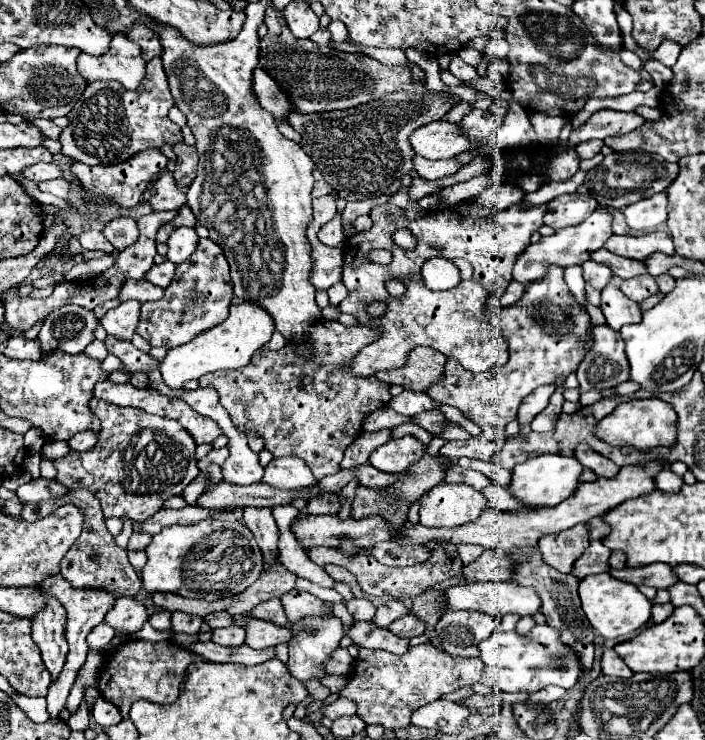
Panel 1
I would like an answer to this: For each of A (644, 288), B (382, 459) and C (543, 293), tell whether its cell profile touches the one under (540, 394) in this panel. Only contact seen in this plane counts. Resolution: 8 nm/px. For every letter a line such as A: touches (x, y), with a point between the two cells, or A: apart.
A: apart
B: apart
C: touches (529, 394)

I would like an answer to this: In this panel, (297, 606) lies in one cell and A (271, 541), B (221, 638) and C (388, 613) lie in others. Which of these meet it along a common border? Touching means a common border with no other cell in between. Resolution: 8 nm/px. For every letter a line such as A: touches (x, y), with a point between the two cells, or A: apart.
A: apart
B: apart
C: apart

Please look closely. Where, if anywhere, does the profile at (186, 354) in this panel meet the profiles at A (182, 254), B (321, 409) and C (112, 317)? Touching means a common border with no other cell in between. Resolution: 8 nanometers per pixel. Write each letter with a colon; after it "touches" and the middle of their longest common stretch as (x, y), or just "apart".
A: apart
B: touches (230, 369)
C: apart

